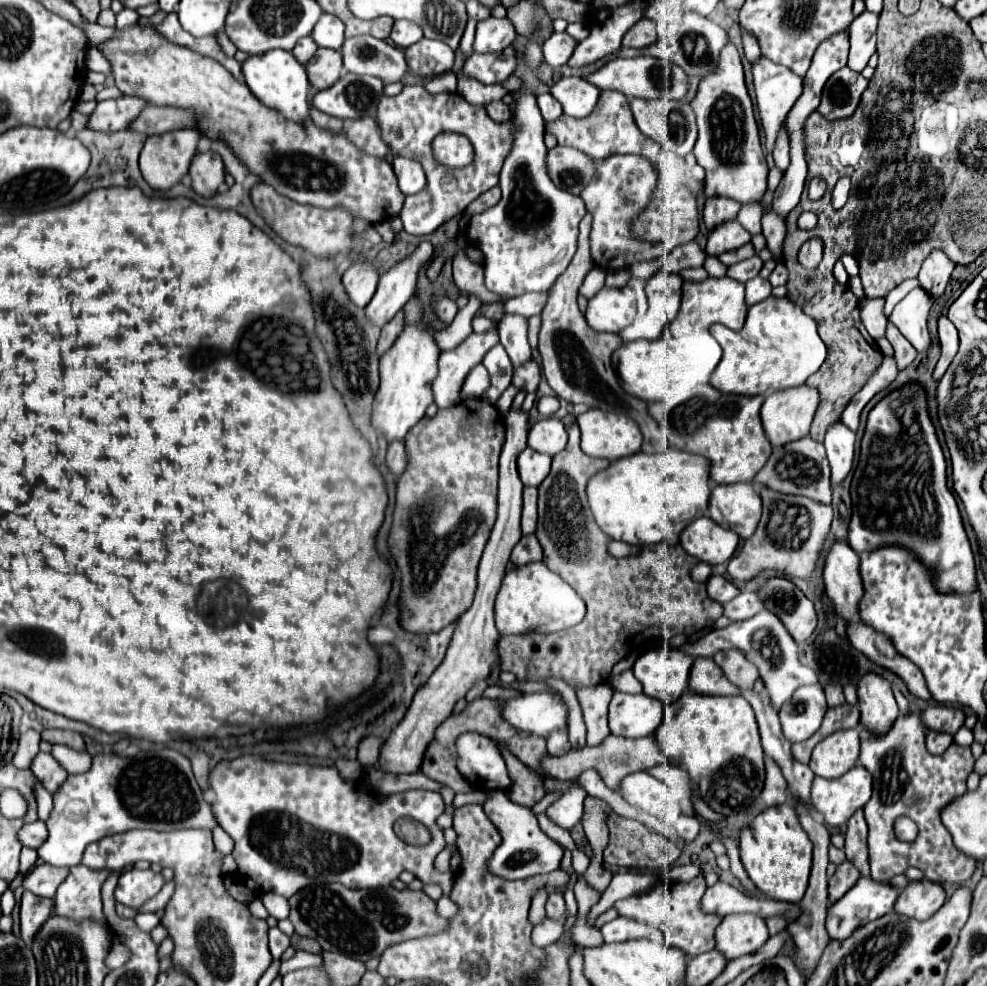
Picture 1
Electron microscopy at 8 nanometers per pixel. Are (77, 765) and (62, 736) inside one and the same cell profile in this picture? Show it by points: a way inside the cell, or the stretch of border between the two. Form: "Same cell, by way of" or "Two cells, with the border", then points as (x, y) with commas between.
Two cells, with the border (53, 745), (65, 744), (74, 747), (74, 750), (79, 751), (84, 751), (86, 749)

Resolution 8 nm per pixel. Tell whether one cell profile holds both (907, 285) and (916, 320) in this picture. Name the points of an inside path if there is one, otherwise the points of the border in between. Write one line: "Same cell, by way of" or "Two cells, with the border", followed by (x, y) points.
Two cells, with the border (888, 317), (896, 307), (896, 304), (901, 302), (908, 292), (911, 292), (919, 285)

